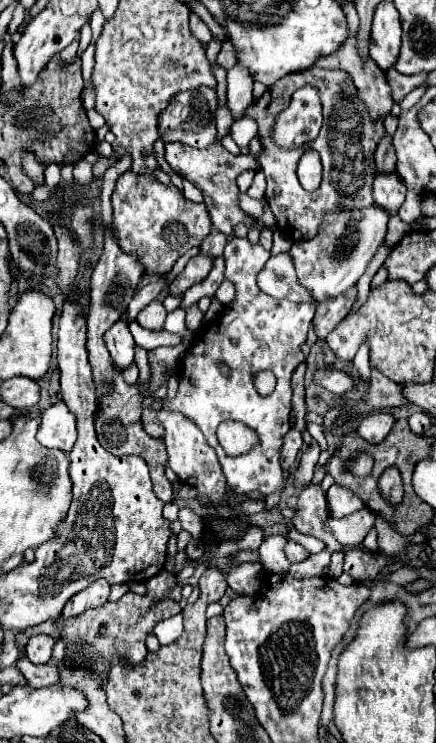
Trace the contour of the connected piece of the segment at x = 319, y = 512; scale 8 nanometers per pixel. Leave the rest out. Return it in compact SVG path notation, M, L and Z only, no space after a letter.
M311 484L303 488L303 492L299 494L299 502L297 502L297 516L291 520L292 525L301 534L323 540L327 544L325 550L329 554L335 554L341 550L341 544L333 538L331 532L325 530L323 520L327 516L329 516L329 508L327 508L327 500L325 500L321 486Z

